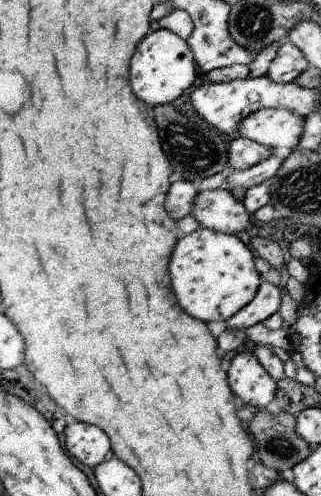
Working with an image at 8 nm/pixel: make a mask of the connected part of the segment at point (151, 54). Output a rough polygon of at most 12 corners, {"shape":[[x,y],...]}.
{"shape":[[161,28],[134,55],[134,91],[168,105],[199,70],[189,43]]}

